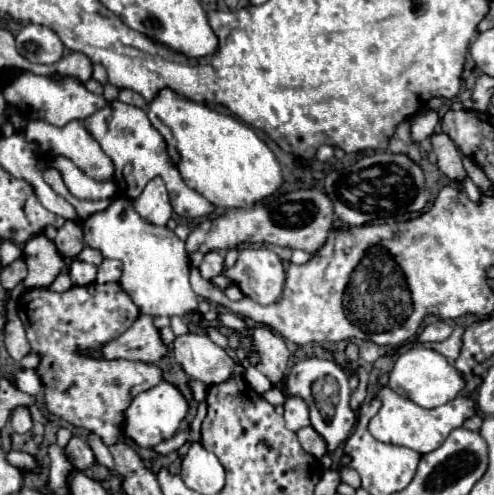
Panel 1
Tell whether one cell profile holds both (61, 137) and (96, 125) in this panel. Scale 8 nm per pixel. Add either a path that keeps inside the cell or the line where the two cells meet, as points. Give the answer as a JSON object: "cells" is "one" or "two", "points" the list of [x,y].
{"cells":"two","points":[[83,121],[89,134],[98,141],[102,150],[113,160],[115,166],[113,181]]}

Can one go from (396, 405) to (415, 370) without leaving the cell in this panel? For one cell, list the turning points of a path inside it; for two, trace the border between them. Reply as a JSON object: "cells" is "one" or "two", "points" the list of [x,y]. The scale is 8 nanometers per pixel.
{"cells":"two","points":[[385,383],[396,394],[412,400],[412,402],[422,406],[422,408],[429,409],[447,404],[450,400],[454,400],[462,391]]}

